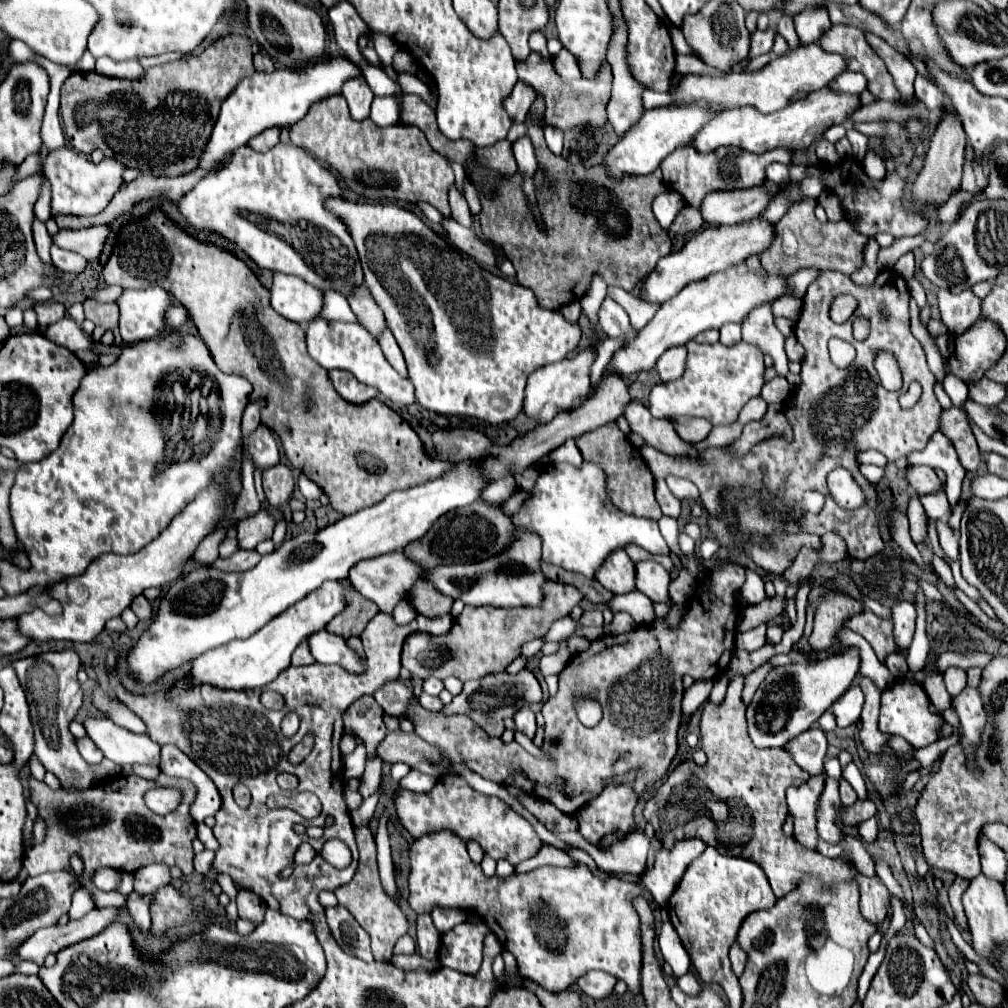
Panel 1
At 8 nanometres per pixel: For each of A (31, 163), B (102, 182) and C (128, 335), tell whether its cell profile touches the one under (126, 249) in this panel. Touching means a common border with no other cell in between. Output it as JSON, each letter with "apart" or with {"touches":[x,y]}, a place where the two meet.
{"A":"apart","B":"apart","C":{"touches":[150,286]}}

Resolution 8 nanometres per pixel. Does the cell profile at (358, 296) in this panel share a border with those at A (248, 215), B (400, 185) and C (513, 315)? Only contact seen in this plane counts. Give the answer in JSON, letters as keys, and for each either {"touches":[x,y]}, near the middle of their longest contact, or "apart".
{"A":{"touches":[354,288]},"B":"apart","C":{"touches":[377,305]}}

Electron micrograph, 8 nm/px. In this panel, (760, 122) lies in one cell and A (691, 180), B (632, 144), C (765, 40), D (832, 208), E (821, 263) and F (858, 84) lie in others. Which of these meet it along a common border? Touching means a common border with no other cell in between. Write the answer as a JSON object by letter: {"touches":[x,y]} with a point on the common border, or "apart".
{"A":{"touches":[739,148]},"B":{"touches":[704,125]},"C":"apart","D":"apart","E":"apart","F":{"touches":[841,91]}}

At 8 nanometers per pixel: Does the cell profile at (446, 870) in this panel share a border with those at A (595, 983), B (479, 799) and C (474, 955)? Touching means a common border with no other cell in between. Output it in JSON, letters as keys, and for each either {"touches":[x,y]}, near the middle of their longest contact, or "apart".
{"A":{"touches":[599,970]},"B":{"touches":[443,829]},"C":{"touches":[487,926]}}

